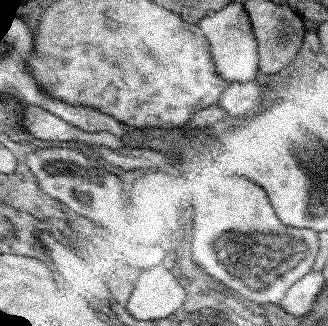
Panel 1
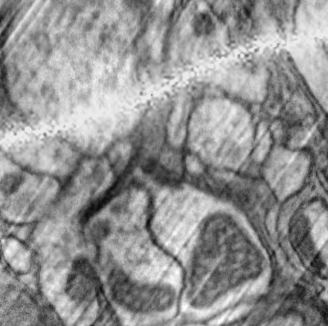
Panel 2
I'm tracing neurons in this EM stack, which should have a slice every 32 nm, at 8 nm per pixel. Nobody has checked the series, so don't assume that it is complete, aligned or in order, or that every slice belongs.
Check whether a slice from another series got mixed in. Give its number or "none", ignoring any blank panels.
none

